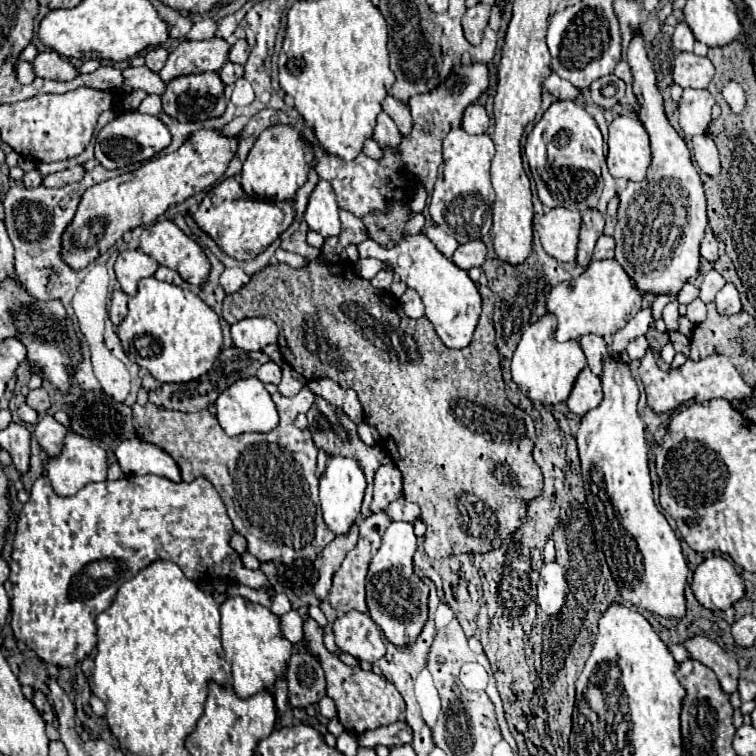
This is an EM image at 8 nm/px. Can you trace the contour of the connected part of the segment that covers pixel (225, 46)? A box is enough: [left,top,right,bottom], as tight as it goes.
[160,38,230,82]

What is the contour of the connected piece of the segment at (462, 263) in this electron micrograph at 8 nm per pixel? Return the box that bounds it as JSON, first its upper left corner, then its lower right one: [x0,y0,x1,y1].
[452,240,486,270]

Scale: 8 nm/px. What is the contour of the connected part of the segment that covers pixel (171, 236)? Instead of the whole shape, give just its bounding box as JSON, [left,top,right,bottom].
[140,220,210,286]

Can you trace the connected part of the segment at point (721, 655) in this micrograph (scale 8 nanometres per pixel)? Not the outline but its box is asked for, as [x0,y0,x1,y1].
[686,636,738,694]

